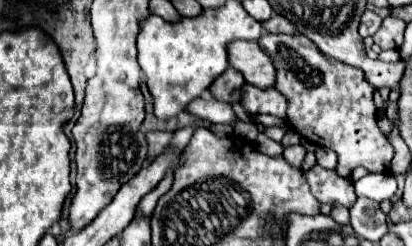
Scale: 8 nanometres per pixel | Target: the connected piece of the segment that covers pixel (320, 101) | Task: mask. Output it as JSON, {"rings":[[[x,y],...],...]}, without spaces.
{"rings":[[[263,34],[257,42],[261,50],[269,56],[273,56],[273,66],[277,70],[275,78],[275,88],[287,98],[287,122],[295,132],[299,132],[305,140],[313,142],[315,146],[325,146],[331,148],[337,156],[337,174],[343,178],[349,178],[353,168],[363,166],[369,172],[381,172],[381,164],[391,164],[393,160],[393,146],[389,140],[381,134],[377,128],[377,108],[373,102],[375,88],[367,82],[363,70],[347,66],[343,62],[337,62],[333,58],[327,58],[319,54],[317,46],[303,34]]]}

